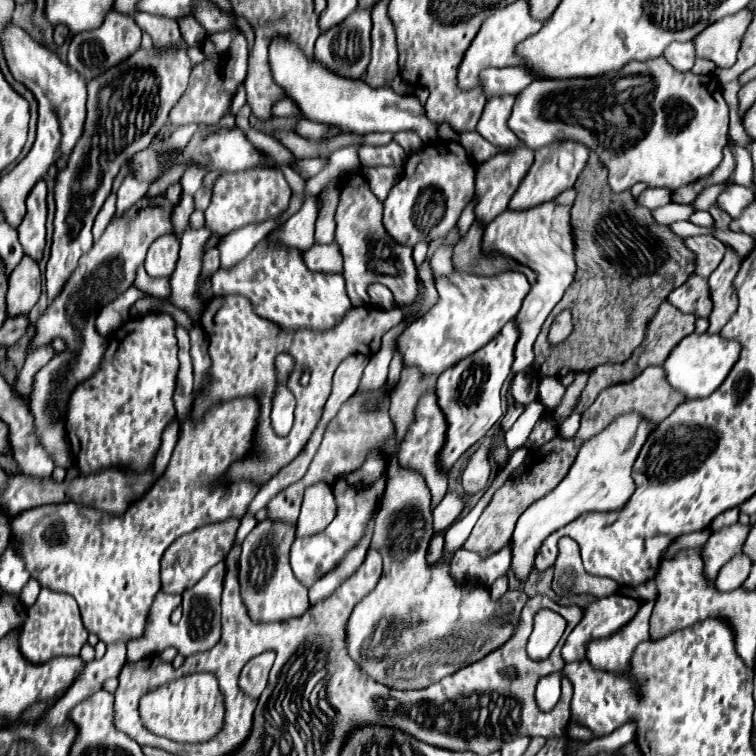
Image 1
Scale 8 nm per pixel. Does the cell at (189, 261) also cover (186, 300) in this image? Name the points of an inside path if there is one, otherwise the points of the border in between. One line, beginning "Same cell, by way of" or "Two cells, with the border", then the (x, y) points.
Same cell, by way of (189, 281)

